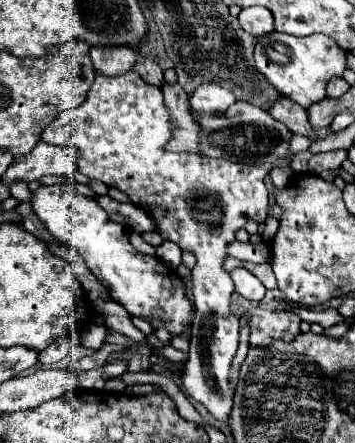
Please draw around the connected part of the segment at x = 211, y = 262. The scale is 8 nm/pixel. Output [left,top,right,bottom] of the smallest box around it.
[42,70,310,426]

